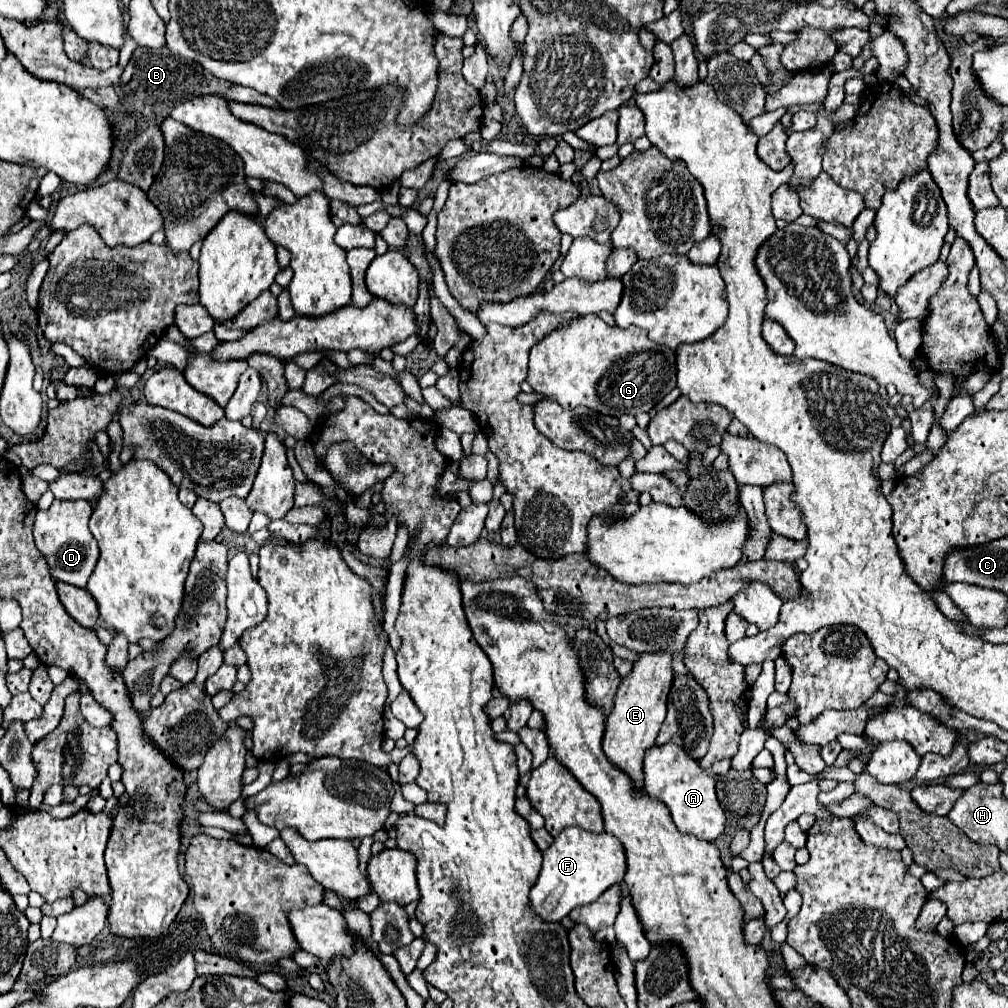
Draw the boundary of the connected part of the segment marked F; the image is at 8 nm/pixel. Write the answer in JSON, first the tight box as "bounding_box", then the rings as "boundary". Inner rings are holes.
{"bounding_box":[531,828,627,922],"boundary":[[[565,828],[543,852],[543,868],[531,886],[533,910],[545,922],[561,922],[573,908],[595,902],[607,888],[621,884],[627,872],[625,848],[613,834],[593,834],[583,828]]]}

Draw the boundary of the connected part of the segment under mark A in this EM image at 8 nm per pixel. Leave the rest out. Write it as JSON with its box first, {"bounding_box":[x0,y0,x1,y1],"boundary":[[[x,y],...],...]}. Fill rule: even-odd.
{"bounding_box":[643,744,725,840],"boundary":[[[673,744],[651,746],[645,754],[643,770],[645,770],[645,792],[669,808],[671,818],[681,832],[693,834],[701,840],[715,840],[717,836],[723,834],[725,816],[715,794],[715,780],[699,766],[697,760],[689,758],[689,754],[681,750],[681,746]]]}

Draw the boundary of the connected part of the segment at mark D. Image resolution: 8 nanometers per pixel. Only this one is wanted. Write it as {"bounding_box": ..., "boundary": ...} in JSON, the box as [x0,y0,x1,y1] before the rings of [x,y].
{"bounding_box":[33,500,99,588],"boundary":[[[55,500],[49,510],[39,510],[33,524],[35,544],[45,556],[55,580],[85,588],[99,558],[99,546],[89,532],[89,514],[93,506],[87,500]]]}

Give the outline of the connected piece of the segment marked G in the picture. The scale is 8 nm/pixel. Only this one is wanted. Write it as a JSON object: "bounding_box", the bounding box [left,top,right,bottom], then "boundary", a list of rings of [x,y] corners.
{"bounding_box":[529,314,675,416],"boundary":[[[585,314],[561,324],[551,334],[545,334],[533,348],[529,360],[529,384],[535,392],[553,398],[565,410],[575,406],[587,406],[601,414],[621,416],[649,412],[657,402],[663,400],[675,386],[675,352],[651,342],[639,326],[629,326],[621,330],[619,326],[607,326],[597,314]]]}

